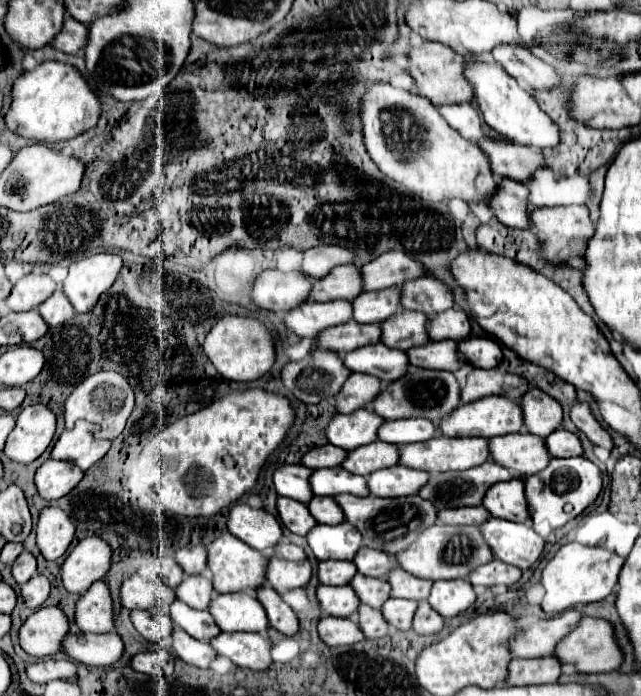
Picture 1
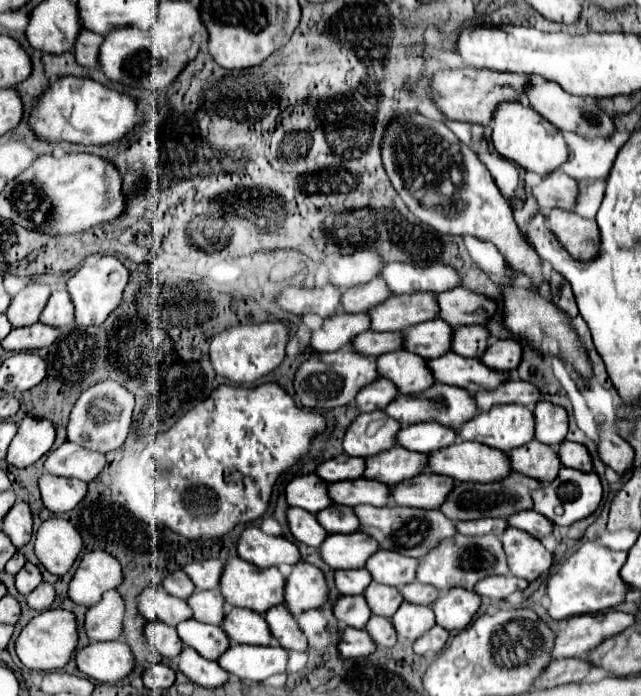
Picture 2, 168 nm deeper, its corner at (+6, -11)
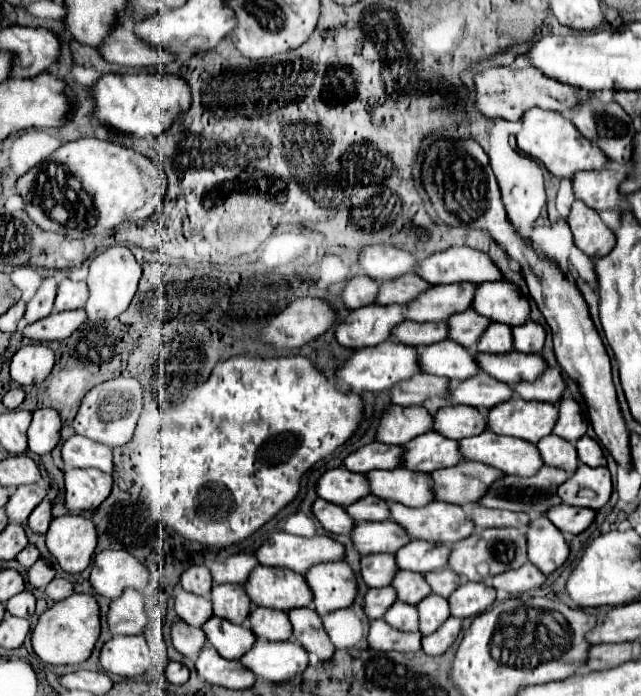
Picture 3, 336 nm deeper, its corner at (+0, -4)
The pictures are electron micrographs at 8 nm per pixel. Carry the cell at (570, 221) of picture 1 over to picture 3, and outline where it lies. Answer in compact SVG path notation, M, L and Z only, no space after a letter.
M575 201L571 205L567 223L575 237L575 245L591 259L605 257L613 249L613 231L601 221L599 213L595 209L589 209L585 203Z

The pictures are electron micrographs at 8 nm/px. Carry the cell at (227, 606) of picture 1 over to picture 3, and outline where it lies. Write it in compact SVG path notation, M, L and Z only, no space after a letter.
M253 607L247 619L247 625L255 633L257 639L281 641L281 639L291 637L291 625L289 625L289 617L285 611Z

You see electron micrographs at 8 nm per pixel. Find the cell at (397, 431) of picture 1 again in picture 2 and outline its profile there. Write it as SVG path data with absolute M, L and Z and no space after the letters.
M413 424L411 428L401 428L397 436L399 446L413 452L433 452L451 446L455 440L455 430L443 428L443 424Z

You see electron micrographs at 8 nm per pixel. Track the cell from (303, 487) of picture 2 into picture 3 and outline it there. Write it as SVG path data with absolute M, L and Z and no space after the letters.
M331 469L323 473L317 479L315 485L317 497L331 501L339 507L347 507L353 501L369 495L369 489L365 489L365 477L359 473L349 473L347 469Z

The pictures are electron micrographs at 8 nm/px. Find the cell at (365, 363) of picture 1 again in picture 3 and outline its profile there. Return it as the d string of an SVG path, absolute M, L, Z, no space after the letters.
M449 339L433 345L421 345L417 363L421 371L429 375L447 377L449 381L469 379L477 373L471 353L461 349L461 345L453 345L453 341Z

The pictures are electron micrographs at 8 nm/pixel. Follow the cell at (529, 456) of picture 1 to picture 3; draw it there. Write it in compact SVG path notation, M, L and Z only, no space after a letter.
M547 435L537 443L537 449L545 465L563 469L567 473L573 473L573 469L577 469L577 451L573 449L573 443L557 435Z

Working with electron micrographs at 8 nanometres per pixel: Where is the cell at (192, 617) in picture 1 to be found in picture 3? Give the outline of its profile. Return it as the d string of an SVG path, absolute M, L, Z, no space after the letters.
M211 617L201 627L207 641L217 649L217 653L225 659L239 659L241 653L249 651L255 637L249 633L247 627L233 625L221 617Z

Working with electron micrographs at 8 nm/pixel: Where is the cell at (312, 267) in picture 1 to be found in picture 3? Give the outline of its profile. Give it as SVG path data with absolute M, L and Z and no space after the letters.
M369 245L359 253L359 267L375 281L387 281L413 271L415 257L393 245Z

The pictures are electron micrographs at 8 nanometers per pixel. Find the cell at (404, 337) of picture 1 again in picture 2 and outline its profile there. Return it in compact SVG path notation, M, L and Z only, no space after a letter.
M435 318L421 322L405 332L405 350L433 360L435 356L443 356L443 352L451 350L451 332L453 328L445 320Z

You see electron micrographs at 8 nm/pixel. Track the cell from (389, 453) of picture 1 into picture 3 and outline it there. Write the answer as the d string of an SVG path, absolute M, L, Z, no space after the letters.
M429 431L403 445L405 469L431 473L433 469L443 469L457 463L461 463L461 453L457 453L457 441L449 441L439 433Z

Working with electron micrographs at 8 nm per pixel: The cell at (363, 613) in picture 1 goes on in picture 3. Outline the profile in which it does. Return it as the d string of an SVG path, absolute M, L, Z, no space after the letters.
M395 601L391 609L383 615L383 619L397 631L417 631L417 611L413 605L405 605Z

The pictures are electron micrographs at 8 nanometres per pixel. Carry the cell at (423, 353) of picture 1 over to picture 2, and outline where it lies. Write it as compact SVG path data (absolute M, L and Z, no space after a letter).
M447 352L435 360L429 360L429 368L443 384L453 384L469 392L497 388L503 380L509 380L509 372L491 372L479 358L465 358L455 352Z

